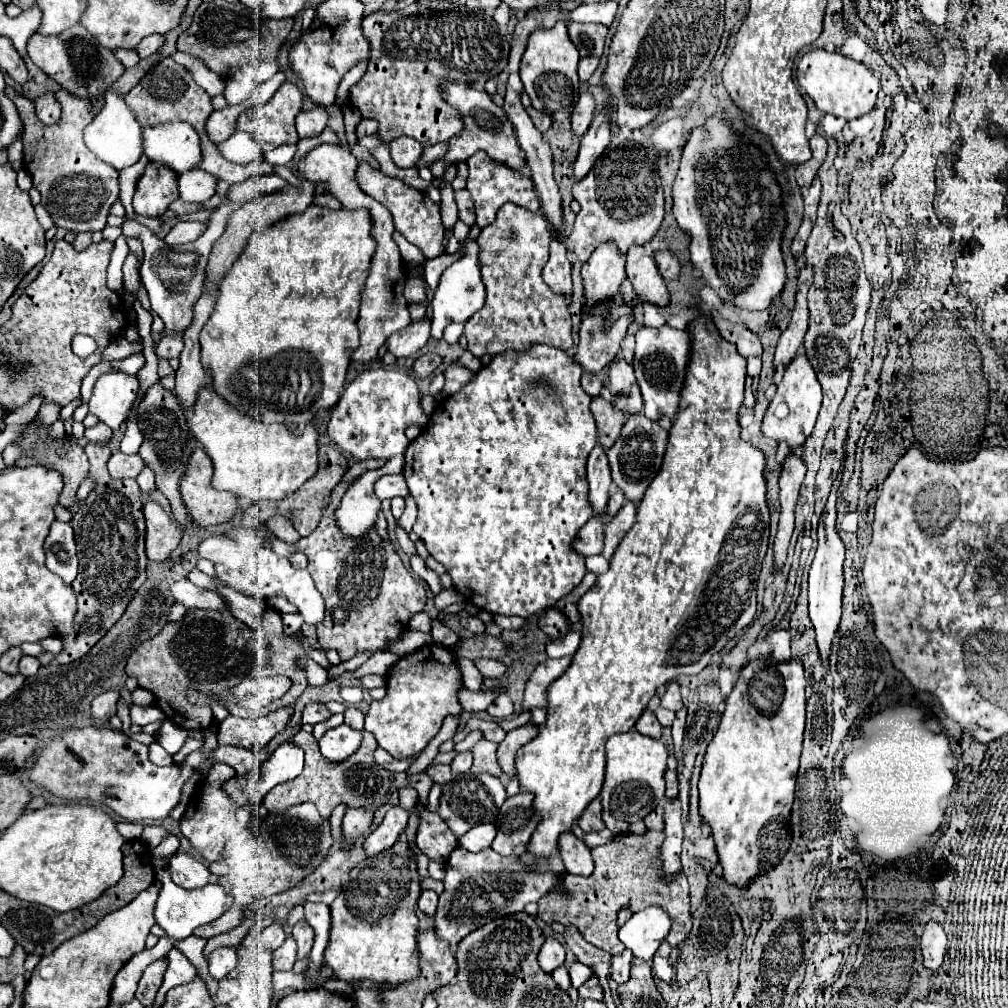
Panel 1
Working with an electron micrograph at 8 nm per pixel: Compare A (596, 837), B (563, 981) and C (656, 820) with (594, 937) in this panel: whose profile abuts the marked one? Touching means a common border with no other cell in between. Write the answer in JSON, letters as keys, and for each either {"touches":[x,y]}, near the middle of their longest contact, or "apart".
{"A":{"touches":[603,844]},"B":"apart","C":{"touches":[654,830]}}

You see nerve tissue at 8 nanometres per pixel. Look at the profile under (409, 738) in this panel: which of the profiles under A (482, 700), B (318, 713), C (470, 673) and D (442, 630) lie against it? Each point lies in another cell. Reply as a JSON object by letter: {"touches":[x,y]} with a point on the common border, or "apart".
{"A":{"touches":[457,698]},"B":"apart","C":{"touches":[460,671]},"D":{"touches":[441,646]}}

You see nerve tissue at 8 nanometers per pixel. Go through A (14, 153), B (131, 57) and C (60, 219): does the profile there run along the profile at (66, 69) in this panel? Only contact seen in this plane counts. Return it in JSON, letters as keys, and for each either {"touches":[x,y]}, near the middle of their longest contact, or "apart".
{"A":"apart","B":{"touches":[118,60]},"C":{"touches":[81,96]}}

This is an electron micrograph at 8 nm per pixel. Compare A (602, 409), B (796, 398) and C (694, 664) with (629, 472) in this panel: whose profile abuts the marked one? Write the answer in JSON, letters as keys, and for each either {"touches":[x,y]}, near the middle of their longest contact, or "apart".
{"A":{"touches":[618,436]},"B":"apart","C":{"touches":[657,472]}}

